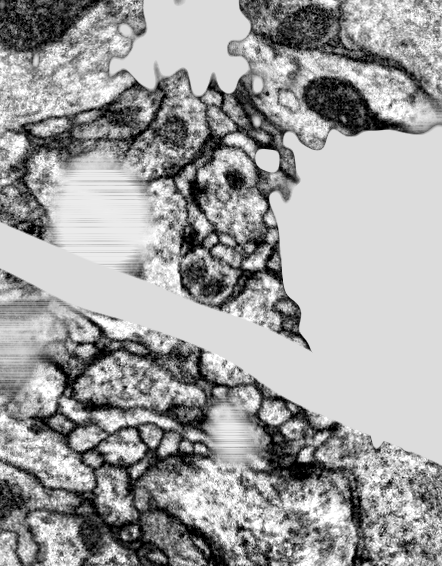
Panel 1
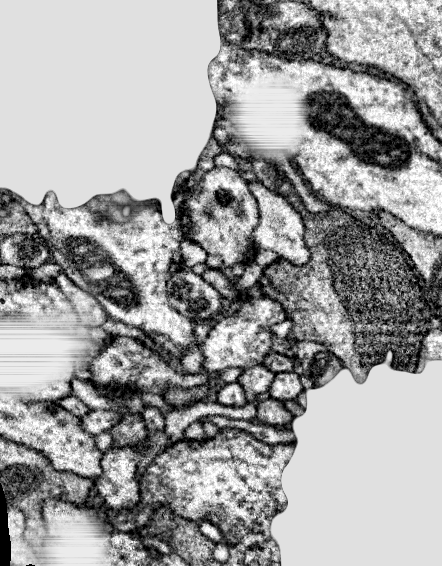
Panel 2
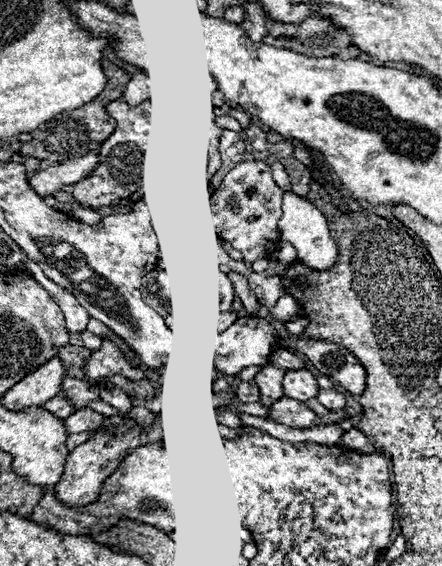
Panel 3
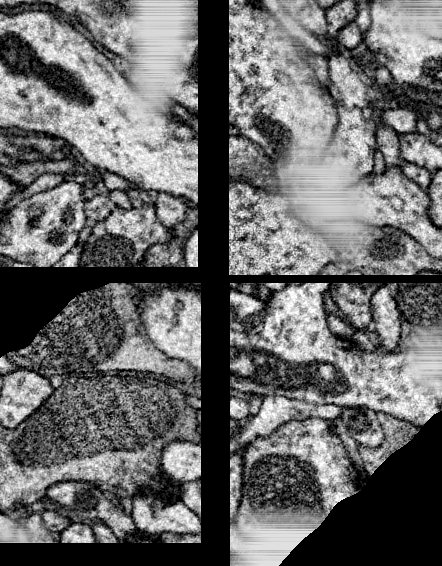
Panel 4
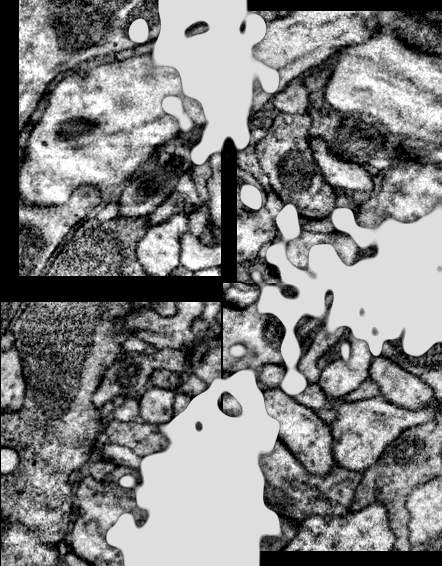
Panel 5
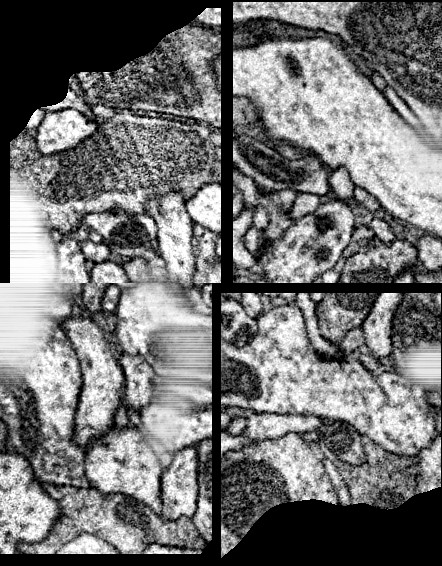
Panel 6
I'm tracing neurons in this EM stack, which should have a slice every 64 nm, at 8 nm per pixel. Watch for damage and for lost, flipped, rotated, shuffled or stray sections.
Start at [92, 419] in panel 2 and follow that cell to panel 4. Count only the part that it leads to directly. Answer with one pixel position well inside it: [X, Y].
[388, 145]

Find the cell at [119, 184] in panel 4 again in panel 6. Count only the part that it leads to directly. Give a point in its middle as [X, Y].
[363, 198]

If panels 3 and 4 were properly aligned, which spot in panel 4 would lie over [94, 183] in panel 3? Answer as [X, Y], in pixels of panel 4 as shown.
[363, 305]

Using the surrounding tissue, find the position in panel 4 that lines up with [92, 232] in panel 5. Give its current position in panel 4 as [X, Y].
[160, 394]

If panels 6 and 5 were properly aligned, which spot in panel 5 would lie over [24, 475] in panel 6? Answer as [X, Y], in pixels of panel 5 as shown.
[325, 526]

